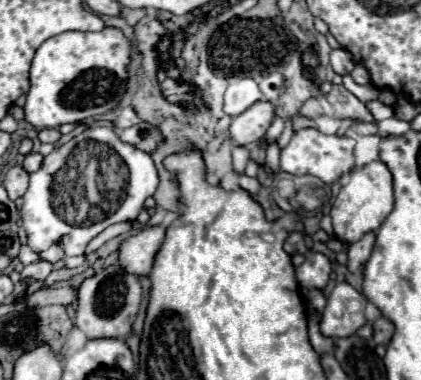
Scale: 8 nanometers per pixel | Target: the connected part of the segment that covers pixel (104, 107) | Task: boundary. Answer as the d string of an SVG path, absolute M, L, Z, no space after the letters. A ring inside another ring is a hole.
M118 28L100 32L62 32L46 40L32 60L26 120L36 128L58 128L90 116L106 114L118 106L128 76L130 42Z

